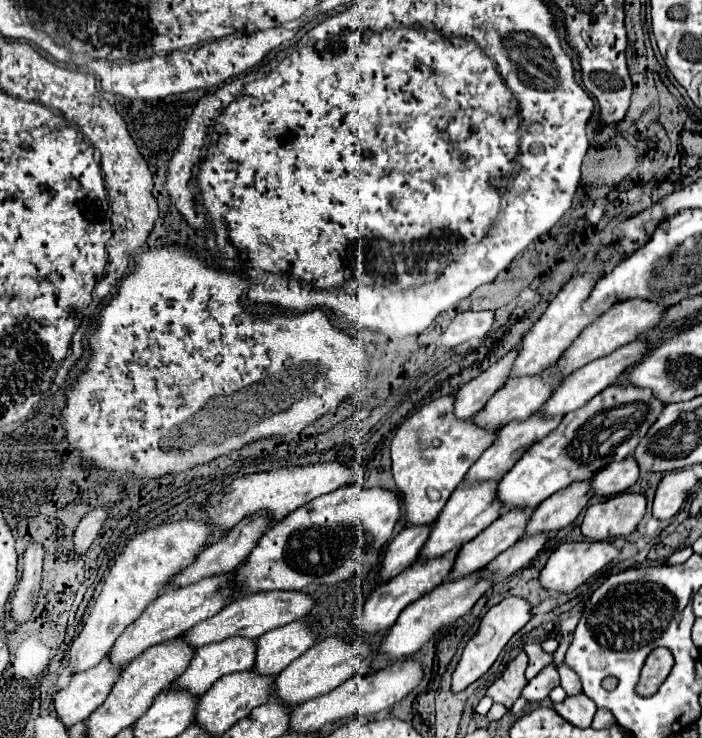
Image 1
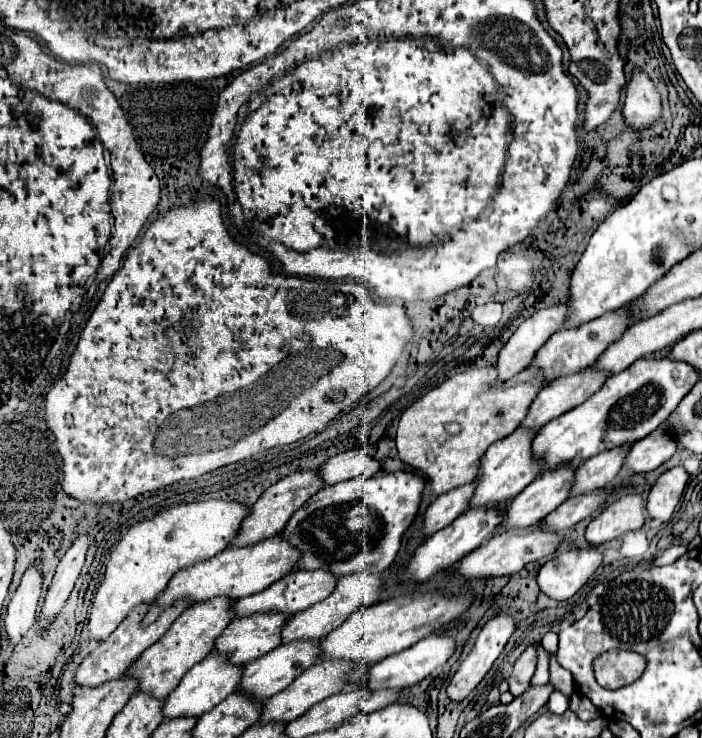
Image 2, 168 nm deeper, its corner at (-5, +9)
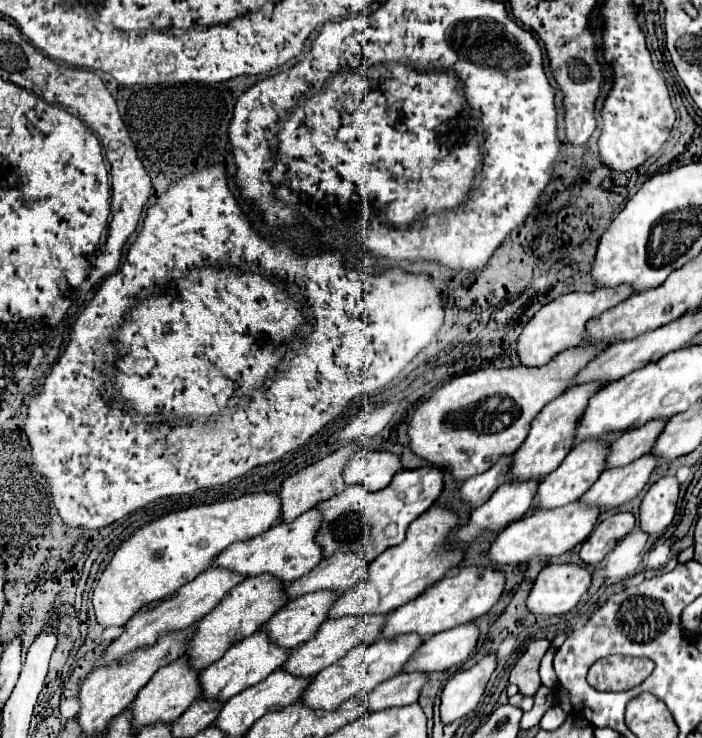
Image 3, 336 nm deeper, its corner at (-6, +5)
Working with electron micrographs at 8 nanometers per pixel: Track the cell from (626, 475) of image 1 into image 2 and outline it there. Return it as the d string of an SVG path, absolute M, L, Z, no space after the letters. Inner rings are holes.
M660 427L660 431L652 431L648 439L640 439L640 443L634 443L630 447L624 467L634 473L648 473L660 467L676 451L676 441L672 437L674 435L668 433L664 427Z

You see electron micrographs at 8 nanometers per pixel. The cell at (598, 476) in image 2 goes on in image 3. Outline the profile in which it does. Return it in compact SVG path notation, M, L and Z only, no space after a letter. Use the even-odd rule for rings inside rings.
M653 421L653 423L645 423L645 427L637 427L637 431L625 431L611 445L607 467L611 469L631 463L633 459L639 459L641 455L649 453L653 449L653 443L657 441L657 435L661 435L661 429L665 429L665 423Z

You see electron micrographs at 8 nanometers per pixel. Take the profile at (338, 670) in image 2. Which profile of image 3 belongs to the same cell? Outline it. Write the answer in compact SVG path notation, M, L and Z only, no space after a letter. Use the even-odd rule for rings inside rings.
M401 635L401 639L393 639L393 643L385 643L383 639L379 639L371 645L357 645L343 659L339 659L337 663L333 663L331 667L323 669L313 677L311 685L301 697L301 703L315 709L335 711L345 699L359 693L369 693L385 679L401 673L401 667L409 661L409 655L413 655L413 651L421 647L421 643L423 643L421 635Z

